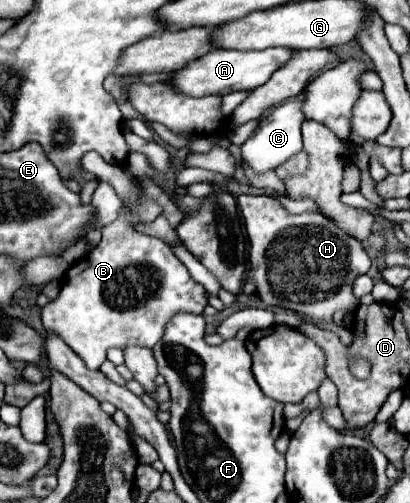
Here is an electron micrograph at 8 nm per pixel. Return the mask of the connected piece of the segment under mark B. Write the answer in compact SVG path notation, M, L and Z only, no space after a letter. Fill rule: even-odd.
M125 206L115 222L101 229L102 238L99 246L69 268L67 280L57 300L49 302L41 310L45 330L59 334L71 346L71 350L85 362L89 370L101 368L101 364L107 360L109 348L125 348L131 344L153 348L153 344L159 342L159 336L163 336L167 320L175 312L203 312L203 308L207 306L205 288L189 276L185 264L173 254L171 246L165 244L161 238L135 232L129 225L127 214L129 208ZM136 290L139 290L139 300L135 296L135 300L131 300L129 304L113 304L113 300L121 296L134 296Z

